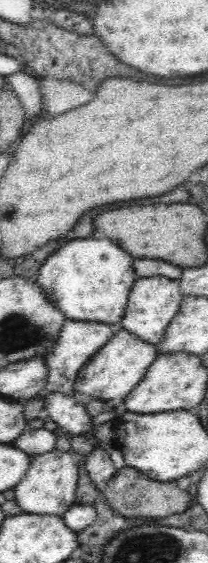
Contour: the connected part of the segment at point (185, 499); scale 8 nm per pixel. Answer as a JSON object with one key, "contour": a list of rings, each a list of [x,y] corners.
{"contour":[[[122,467],[116,471],[102,492],[107,506],[122,517],[168,517],[184,513],[190,507],[190,495],[176,487],[176,481],[159,482],[140,475],[138,469]]]}

